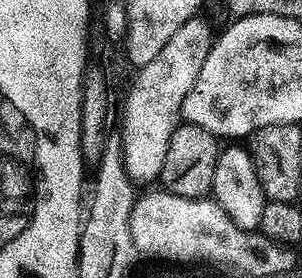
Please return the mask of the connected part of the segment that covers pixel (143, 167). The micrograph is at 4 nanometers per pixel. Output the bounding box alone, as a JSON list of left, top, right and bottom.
[121,17,215,184]

